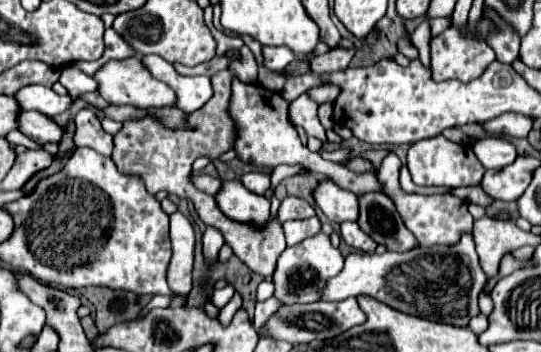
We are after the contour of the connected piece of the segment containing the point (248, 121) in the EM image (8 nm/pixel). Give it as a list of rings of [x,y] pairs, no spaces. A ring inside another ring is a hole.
[[[233,76],[231,82],[231,100],[229,100],[229,118],[235,124],[235,146],[233,150],[237,152],[237,158],[259,166],[259,168],[275,168],[279,164],[299,164],[309,172],[323,174],[329,180],[333,180],[337,186],[355,192],[357,196],[363,196],[371,190],[377,190],[377,178],[375,172],[351,172],[341,164],[335,162],[325,162],[317,152],[311,152],[307,146],[301,144],[295,124],[289,118],[289,100],[285,100],[279,92],[273,92],[259,82],[247,84],[241,82],[237,76]]]

